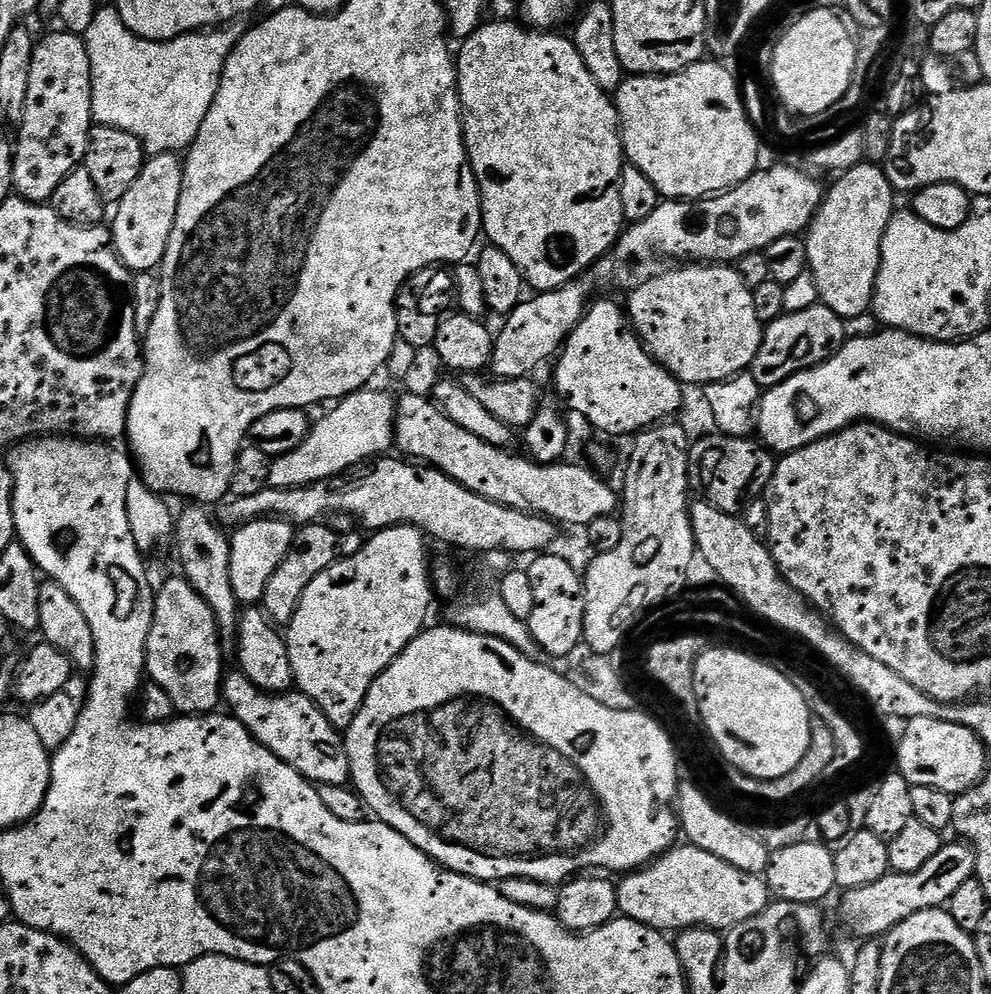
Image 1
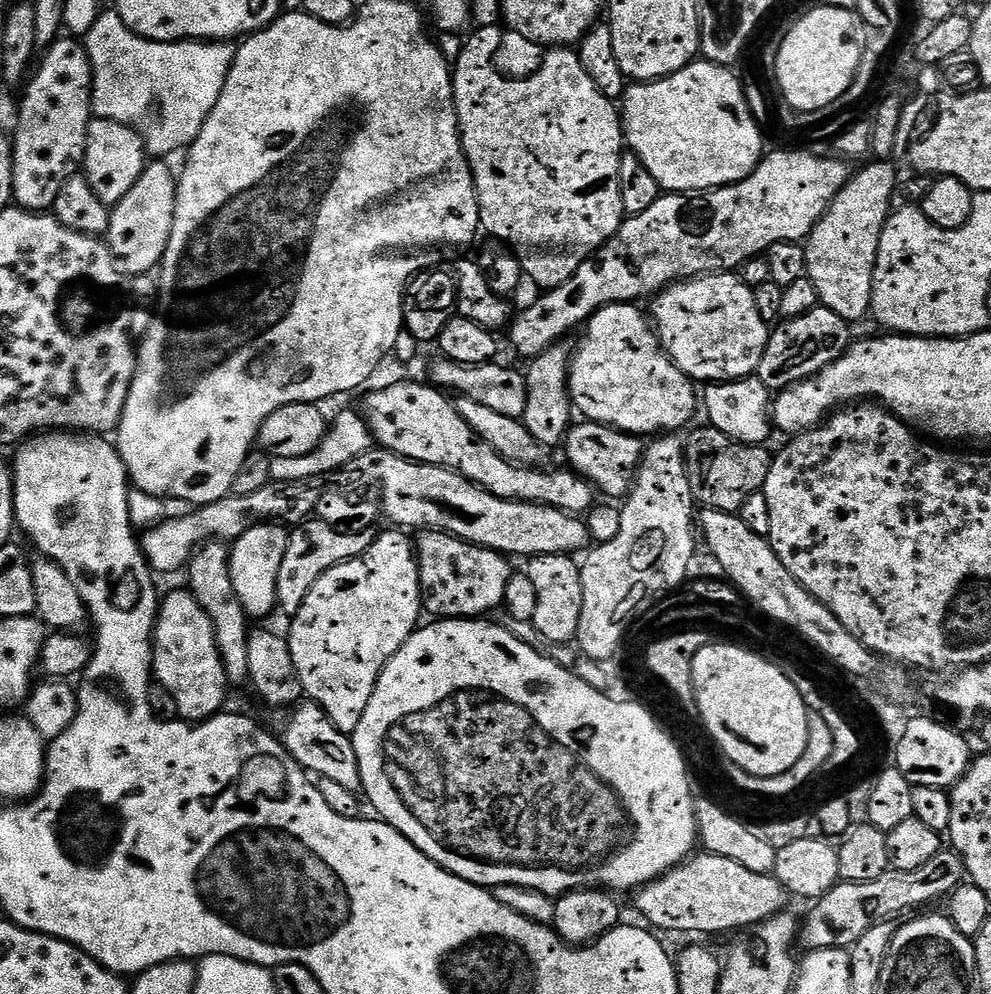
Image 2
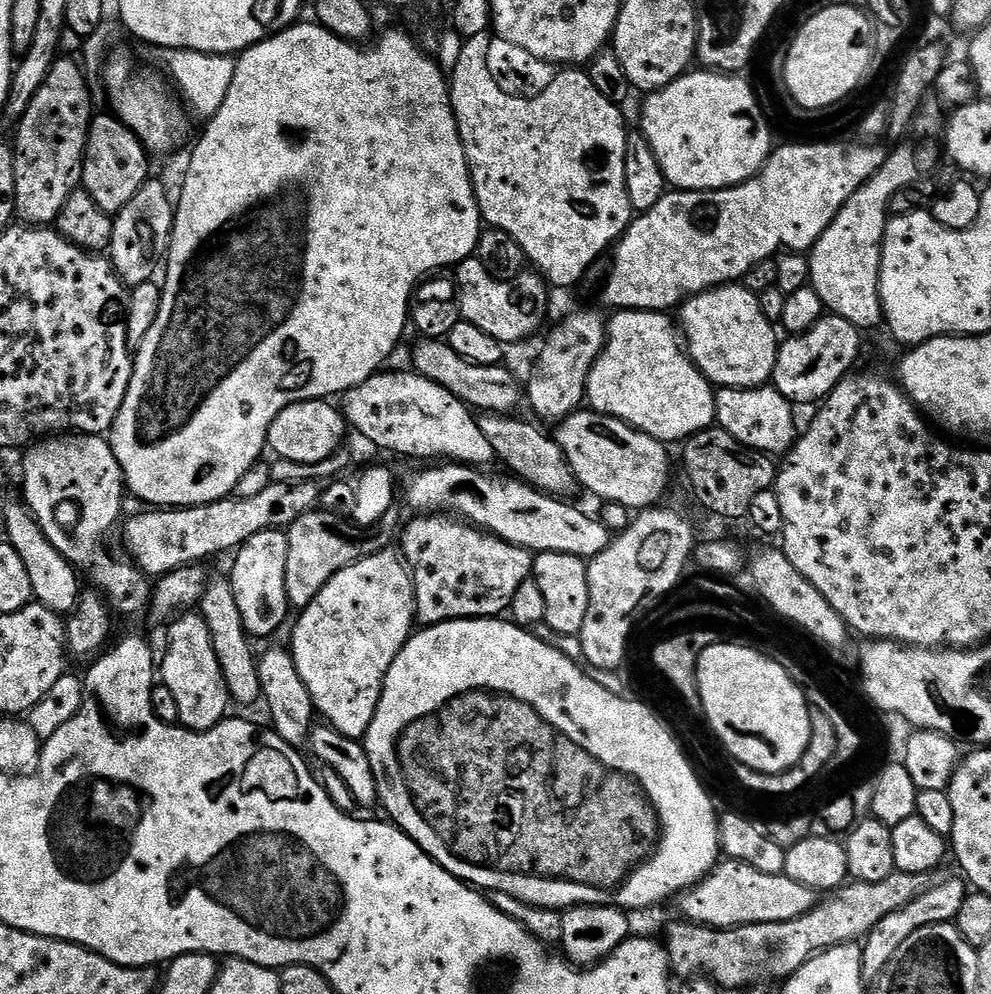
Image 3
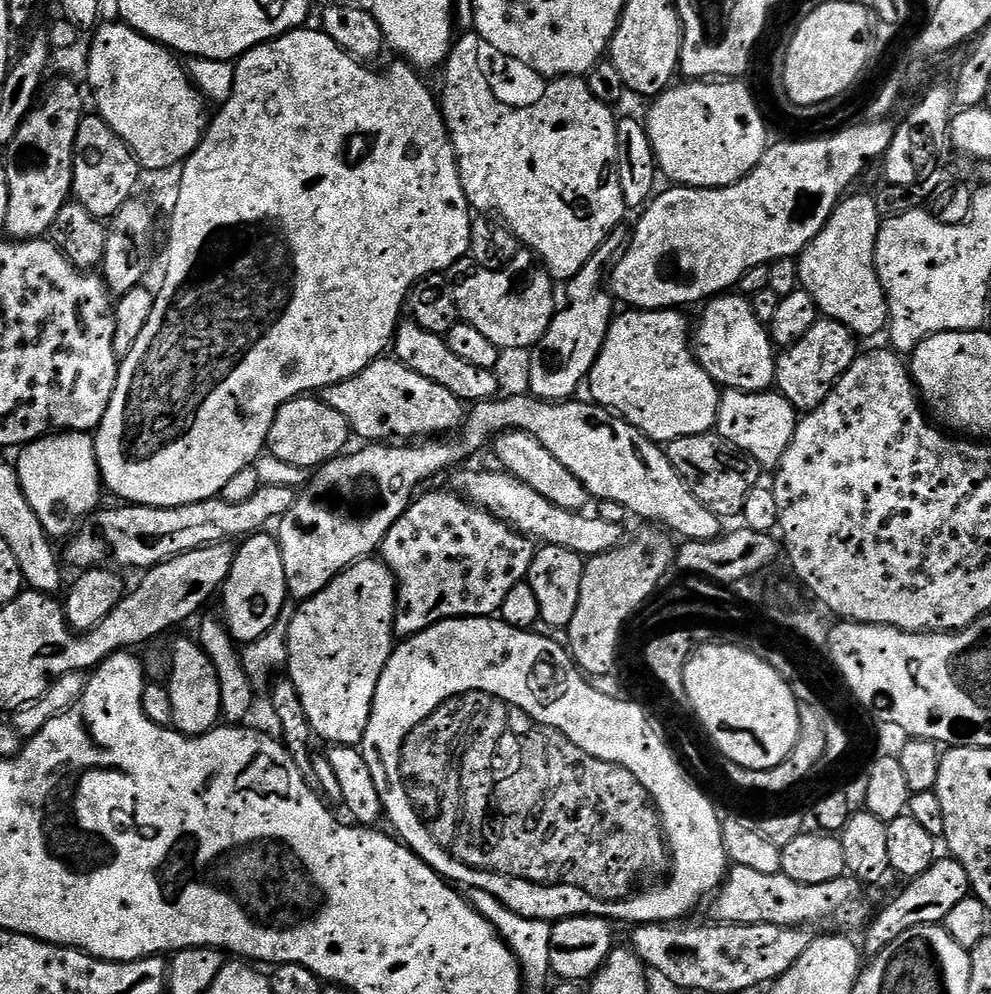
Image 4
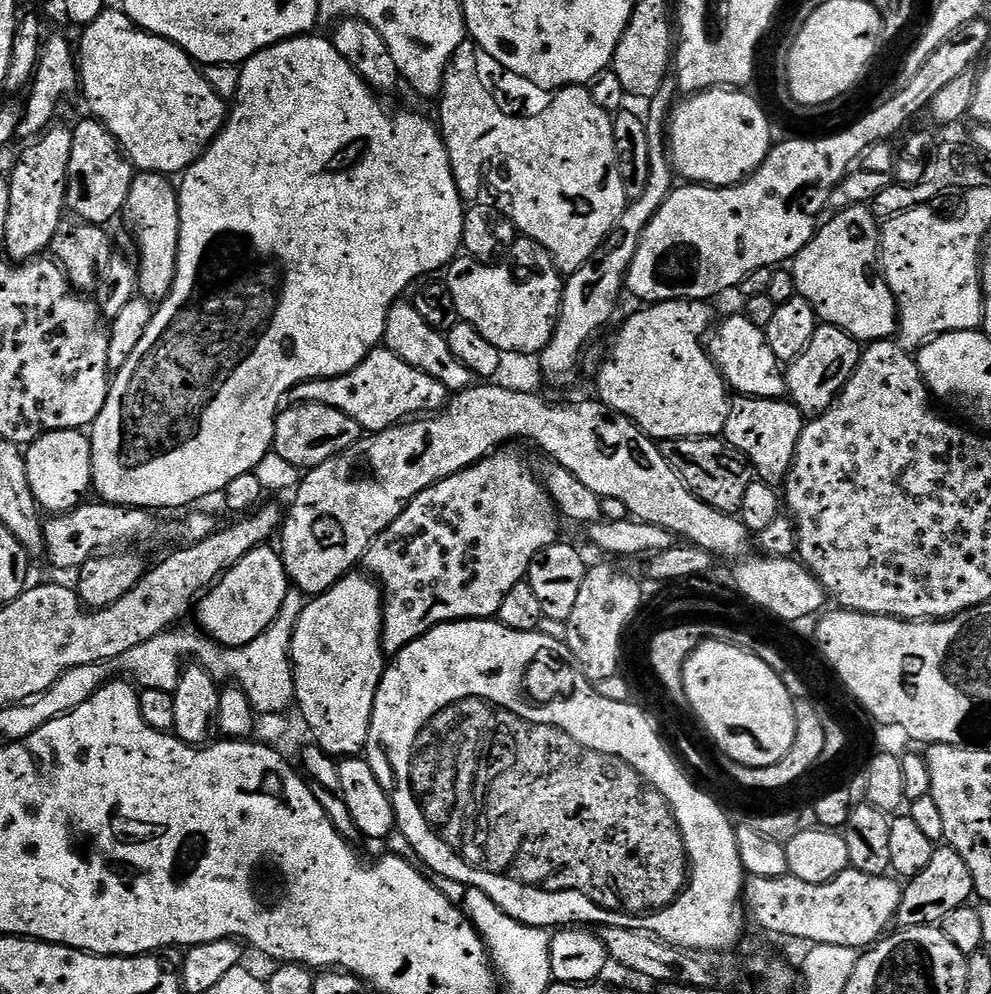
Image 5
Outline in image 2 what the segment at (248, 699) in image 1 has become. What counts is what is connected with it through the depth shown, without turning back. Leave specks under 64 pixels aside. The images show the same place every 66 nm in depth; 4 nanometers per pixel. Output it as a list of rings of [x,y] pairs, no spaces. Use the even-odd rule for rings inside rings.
[[[301,702],[291,709],[292,717],[284,728],[282,743],[284,748],[300,763],[300,767],[319,778],[330,778],[330,782],[338,782],[338,786],[346,786],[346,790],[359,793],[360,771],[358,770],[358,754],[352,745],[349,733],[339,732],[328,720],[328,716],[317,704]]]

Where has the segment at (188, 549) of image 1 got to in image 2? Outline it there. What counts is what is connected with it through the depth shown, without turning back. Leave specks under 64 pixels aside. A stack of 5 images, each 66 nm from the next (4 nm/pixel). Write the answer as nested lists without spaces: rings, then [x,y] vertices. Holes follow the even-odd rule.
[[[209,542],[200,545],[192,554],[186,565],[188,584],[192,597],[206,610],[206,618],[210,618],[210,626],[214,626],[214,642],[218,646],[218,654],[222,658],[224,673],[229,685],[242,686],[248,684],[246,659],[246,642],[250,631],[250,618],[244,613],[242,602],[234,590],[234,582],[230,574],[230,548],[224,542]]]

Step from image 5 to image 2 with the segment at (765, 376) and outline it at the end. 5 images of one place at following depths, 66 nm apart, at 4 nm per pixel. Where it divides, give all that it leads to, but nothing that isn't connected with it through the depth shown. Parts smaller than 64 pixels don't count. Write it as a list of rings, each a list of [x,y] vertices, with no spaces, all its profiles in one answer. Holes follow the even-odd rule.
[[[731,271],[681,280],[651,301],[660,346],[693,382],[742,380],[755,373],[768,345],[769,321],[758,314],[754,294]]]

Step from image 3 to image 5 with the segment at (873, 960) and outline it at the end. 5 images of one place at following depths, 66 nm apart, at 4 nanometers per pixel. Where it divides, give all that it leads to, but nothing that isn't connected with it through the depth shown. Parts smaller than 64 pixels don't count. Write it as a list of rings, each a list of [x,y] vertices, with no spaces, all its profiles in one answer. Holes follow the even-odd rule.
[[[937,847],[934,858],[930,858],[930,866],[926,866],[922,874],[907,881],[895,923],[900,928],[927,928],[939,925],[946,918],[946,914],[969,903],[973,896],[970,866],[966,866],[966,862],[962,862],[962,858],[952,848]]]

